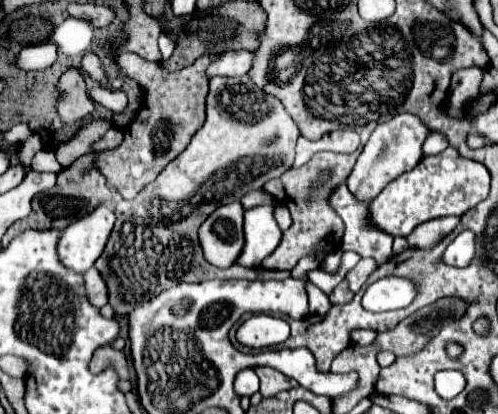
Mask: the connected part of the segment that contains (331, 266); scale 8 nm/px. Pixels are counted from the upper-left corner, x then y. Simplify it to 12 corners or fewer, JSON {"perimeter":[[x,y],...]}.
{"perimeter":[[343,249],[329,253],[321,269],[335,273],[341,265]]}

